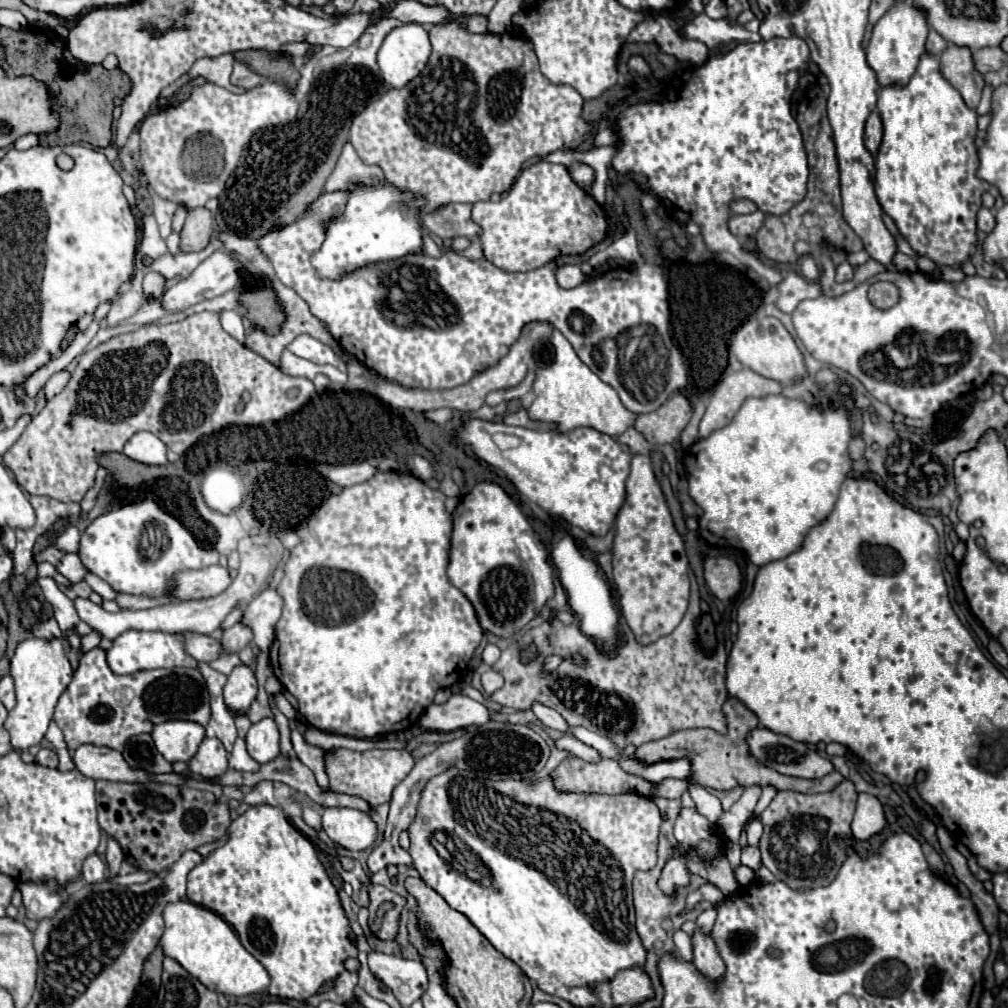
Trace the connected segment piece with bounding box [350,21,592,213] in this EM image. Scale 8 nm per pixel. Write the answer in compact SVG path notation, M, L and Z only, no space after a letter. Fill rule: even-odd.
M450 21L450 23L444 23L444 25L432 25L430 27L430 43L432 43L430 79L428 79L428 73L424 71L414 81L410 81L406 87L386 91L378 101L370 103L362 113L358 113L354 117L352 129L350 129L350 141L356 147L362 161L380 165L382 171L384 171L386 181L394 181L394 185L398 185L398 189L408 189L412 193L418 193L418 195L426 197L426 211L428 213L438 209L440 205L446 205L446 203L488 201L492 193L504 193L504 191L508 191L512 187L514 179L518 177L522 165L528 159L546 157L548 153L558 151L558 149L576 149L588 137L592 137L592 125L586 123L584 117L582 117L582 107L584 107L582 95L574 87L570 87L570 85L554 85L542 75L530 39L512 37L508 33L500 33L500 35L498 33L470 33L458 21Z

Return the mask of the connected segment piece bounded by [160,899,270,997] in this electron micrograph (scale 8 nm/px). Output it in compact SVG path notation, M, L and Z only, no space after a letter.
M182 899L166 905L164 923L166 929L160 939L164 953L176 959L192 977L196 977L210 991L232 997L244 997L258 995L268 989L270 975L264 969L264 965L242 947L232 927L210 909L204 909Z

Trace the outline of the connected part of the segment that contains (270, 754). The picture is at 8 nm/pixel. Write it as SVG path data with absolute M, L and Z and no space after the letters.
M264 717L254 723L246 733L246 745L252 759L258 763L268 763L280 753L280 733L272 717Z

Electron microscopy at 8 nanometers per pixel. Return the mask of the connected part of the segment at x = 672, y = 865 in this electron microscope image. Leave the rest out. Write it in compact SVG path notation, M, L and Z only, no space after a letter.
M684 845L682 851L678 851L664 867L662 877L660 877L660 889L664 893L674 893L676 887L686 887L690 883L690 875L688 875L688 867L686 867L686 855L684 855Z

